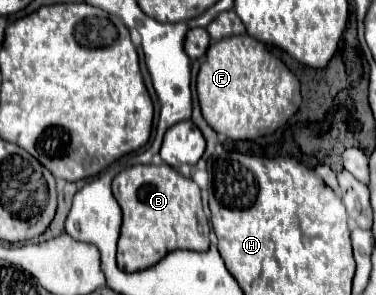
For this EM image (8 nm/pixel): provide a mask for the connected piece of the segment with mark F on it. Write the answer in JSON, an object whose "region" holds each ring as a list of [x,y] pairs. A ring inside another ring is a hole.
{"region":[[[246,33],[210,43],[196,77],[196,93],[206,123],[234,141],[274,133],[298,111],[302,101],[296,75],[264,43]]]}

